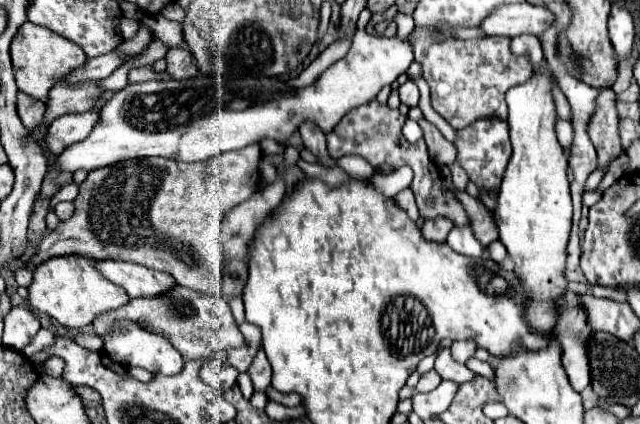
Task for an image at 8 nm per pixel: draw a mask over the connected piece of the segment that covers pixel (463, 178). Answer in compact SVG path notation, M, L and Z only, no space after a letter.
M455 160L453 164L449 164L449 170L451 170L451 176L453 176L453 184L455 188L459 190L465 190L465 184L467 184L467 172L461 168L461 164Z

